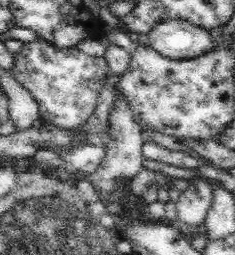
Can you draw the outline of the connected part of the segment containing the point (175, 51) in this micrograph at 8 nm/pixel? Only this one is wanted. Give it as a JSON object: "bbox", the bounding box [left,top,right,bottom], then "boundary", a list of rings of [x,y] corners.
{"bbox":[148,20,215,61],"boundary":[[[169,20],[148,33],[148,44],[161,56],[183,61],[207,54],[215,45],[207,30],[183,20]]]}

